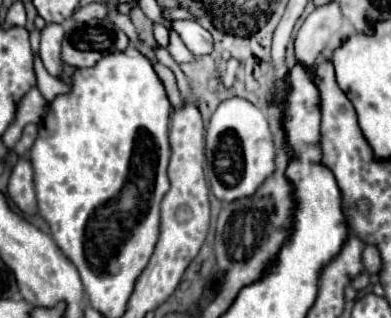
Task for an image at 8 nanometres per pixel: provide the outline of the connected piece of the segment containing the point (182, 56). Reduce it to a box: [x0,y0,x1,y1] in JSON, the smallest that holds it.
[166,29,194,63]

